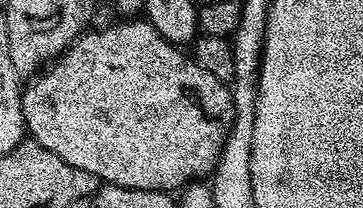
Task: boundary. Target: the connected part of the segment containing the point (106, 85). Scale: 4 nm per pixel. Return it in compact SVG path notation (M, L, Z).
M135 17L130 21L119 22L123 23L116 23L115 21L102 29L84 31L46 70L36 74L28 82L32 82L28 87L26 84L22 88L23 122L26 134L34 142L39 143L45 149L49 149L49 153L57 153L57 157L61 157L61 161L65 161L77 169L85 169L85 173L95 176L104 184L112 183L125 189L178 192L188 183L202 180L214 171L219 155L223 151L223 144L226 142L228 132L231 129L232 119L235 117L234 97L230 86L224 80L213 77L213 73L201 69L201 65L197 65L190 54L183 52L182 55L179 52L182 50L176 44L165 41L165 37L161 37L161 33L157 33L157 29L153 29L153 25L148 23L146 18Z

